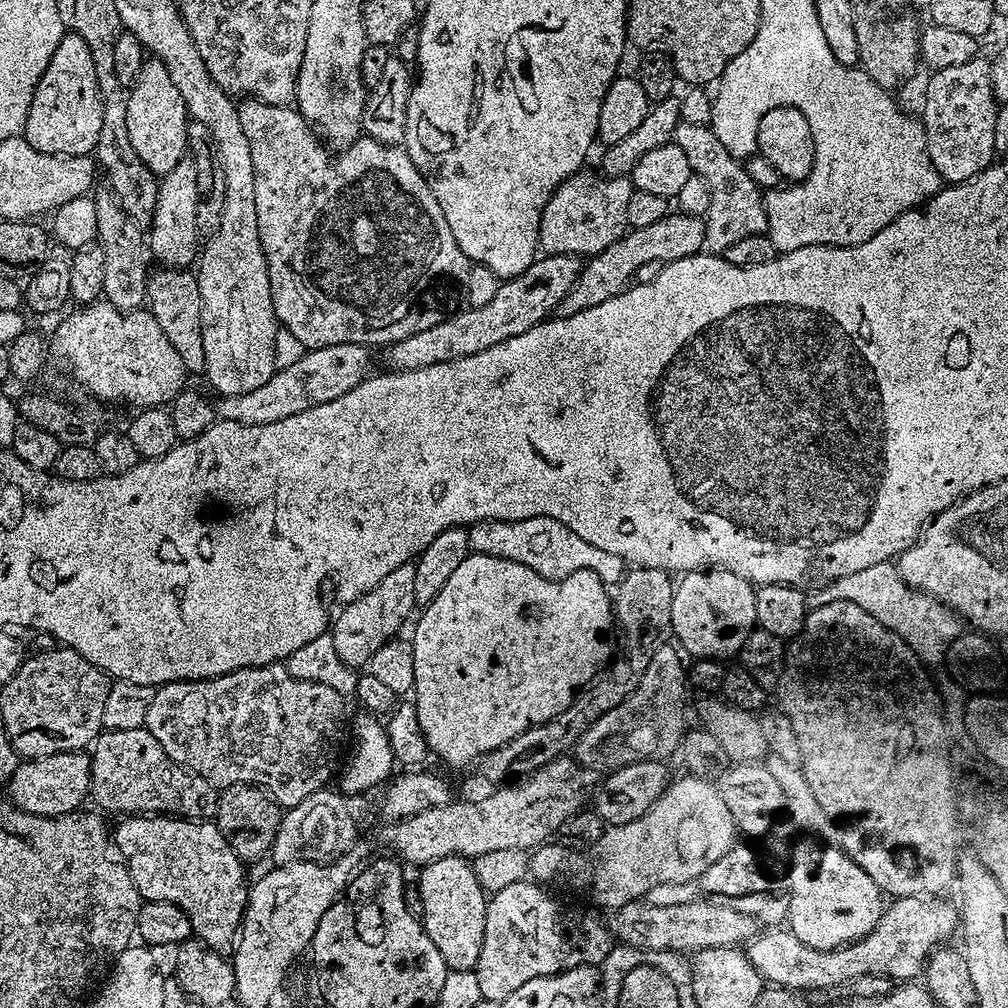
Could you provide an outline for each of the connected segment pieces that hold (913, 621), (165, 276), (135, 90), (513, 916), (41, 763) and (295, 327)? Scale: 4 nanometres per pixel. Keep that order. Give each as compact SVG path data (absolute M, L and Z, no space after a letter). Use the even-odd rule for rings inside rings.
M892 562L866 566L866 570L858 570L854 574L831 580L828 584L813 587L807 593L807 598L809 609L826 606L826 602L835 600L845 600L862 606L862 610L874 614L874 618L878 618L882 626L897 632L924 662L936 660L940 655L941 659L952 641L962 632L961 617L943 600L908 584L899 567Z
M164 268L153 271L148 278L147 311L162 326L162 334L170 338L174 350L182 354L182 362L189 373L203 373L204 351L202 350L202 294L198 294L195 275L184 270Z
M155 58L145 59L138 78L127 93L126 130L130 130L130 146L134 146L134 154L142 158L142 162L153 176L163 178L168 172L185 159L189 151L188 126L190 117L186 106L178 92L178 86L170 80L170 74L162 61Z
M520 878L515 884L491 893L482 917L480 953L474 969L481 1000L501 1000L534 978L553 976L571 968L603 965L607 961L614 945L607 923L592 912L563 908L554 897L543 891L547 892L539 883Z
M87 751L63 752L25 759L6 785L7 799L25 809L39 810L46 816L62 816L77 811L92 790L92 757Z
M255 98L239 101L238 122L242 122L242 134L246 134L246 142L250 142L250 159L254 161L254 207L258 213L258 238L262 242L262 250L268 263L276 319L282 325L283 331L294 334L294 338L302 342L305 350L339 344L387 346L402 338L410 338L420 330L430 330L430 326L438 326L438 322L461 311L465 303L466 282L473 263L466 254L462 254L458 242L454 242L454 234L450 234L450 226L446 226L446 214L442 214L438 198L434 198L424 175L408 157L407 147L383 144L369 136L361 135L345 147L348 149L337 160L332 160L331 154L323 148L325 145L321 137L300 111L282 104L264 104Z

